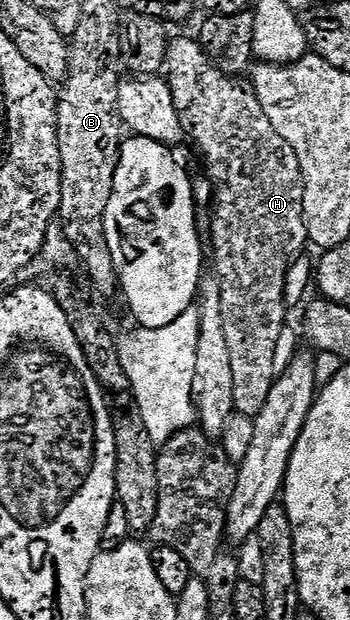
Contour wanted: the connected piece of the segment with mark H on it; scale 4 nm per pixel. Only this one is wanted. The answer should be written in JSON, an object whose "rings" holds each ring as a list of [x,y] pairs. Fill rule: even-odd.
{"rings":[[[181,35],[173,36],[169,40],[166,80],[170,91],[174,95],[176,110],[182,114],[187,128],[190,130],[190,137],[196,140],[196,145],[200,148],[201,155],[204,156],[204,165],[208,168],[206,177],[212,183],[212,200],[210,202],[210,210],[212,209],[212,247],[210,243],[210,261],[211,264],[212,261],[216,264],[214,276],[222,295],[222,323],[226,327],[226,347],[230,350],[230,368],[232,374],[234,374],[234,407],[237,413],[254,419],[262,411],[262,407],[266,407],[266,398],[270,395],[270,387],[274,387],[278,376],[278,370],[274,363],[274,351],[277,350],[278,335],[281,334],[286,325],[286,319],[284,319],[284,312],[286,312],[284,292],[286,291],[288,268],[292,266],[292,262],[297,257],[305,252],[304,245],[309,244],[306,223],[304,222],[304,186],[300,179],[298,155],[294,155],[294,147],[290,147],[290,143],[286,143],[286,139],[282,139],[282,135],[278,135],[274,123],[270,123],[270,119],[266,119],[266,111],[262,111],[262,103],[258,103],[256,90],[249,87],[245,82],[244,86],[243,80],[224,74],[217,65],[213,64],[212,58],[200,45],[199,40],[192,40]]]}

